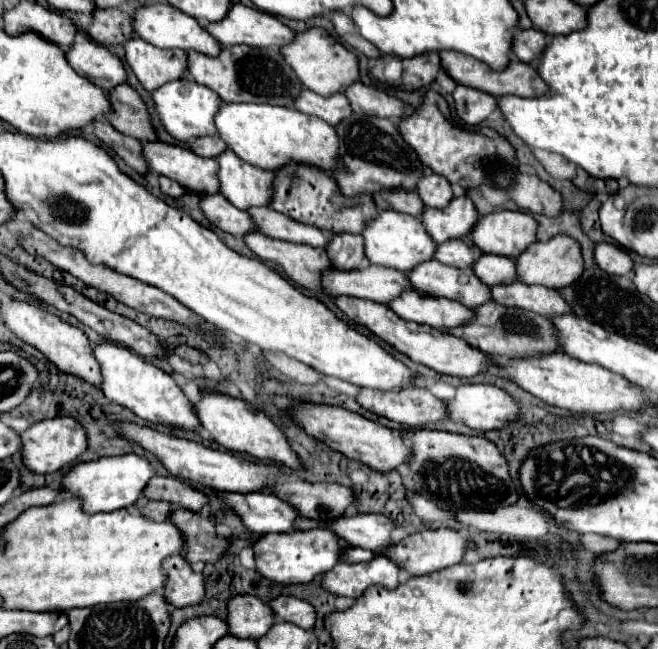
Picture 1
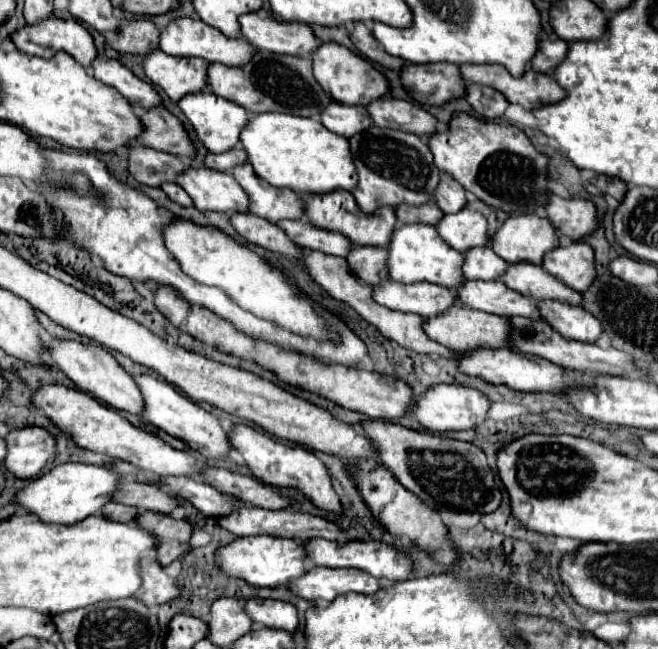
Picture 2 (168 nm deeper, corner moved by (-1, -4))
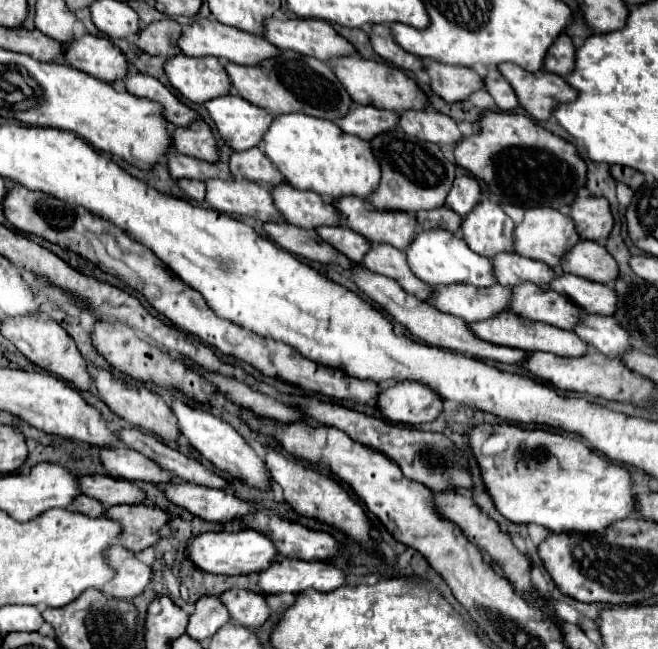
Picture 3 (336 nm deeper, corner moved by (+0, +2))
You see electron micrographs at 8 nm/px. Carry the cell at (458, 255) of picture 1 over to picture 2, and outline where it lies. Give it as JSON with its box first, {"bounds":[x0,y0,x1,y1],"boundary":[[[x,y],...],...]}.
{"bounds":[464,246,508,280],"boundary":[[[490,246],[472,248],[466,252],[464,276],[468,280],[498,280],[508,270],[508,262],[498,258]]]}

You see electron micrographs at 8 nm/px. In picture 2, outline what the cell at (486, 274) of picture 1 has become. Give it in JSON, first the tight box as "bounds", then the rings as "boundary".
{"bounds":[500,262,582,306],"boundary":[[[518,262],[510,264],[508,272],[500,278],[508,288],[530,296],[534,300],[560,300],[572,306],[582,306],[582,294],[574,292],[562,280],[556,280],[552,274],[544,272],[540,266]]]}

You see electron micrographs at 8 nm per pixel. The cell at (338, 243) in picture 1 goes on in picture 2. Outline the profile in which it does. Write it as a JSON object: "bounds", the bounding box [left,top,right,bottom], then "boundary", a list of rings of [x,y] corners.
{"bounds":[346,246,390,284],"boundary":[[[354,246],[350,252],[350,258],[346,258],[352,272],[360,276],[368,284],[378,284],[384,280],[390,280],[388,274],[388,252],[386,248],[378,246]]]}

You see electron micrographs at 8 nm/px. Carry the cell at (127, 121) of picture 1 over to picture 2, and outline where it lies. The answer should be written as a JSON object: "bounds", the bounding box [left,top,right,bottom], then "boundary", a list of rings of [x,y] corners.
{"bounds":[138,108,196,160],"boundary":[[[152,108],[142,114],[142,124],[144,124],[144,134],[138,136],[138,142],[142,146],[150,146],[180,158],[192,160],[196,156],[196,148],[184,128],[184,124],[170,114],[164,108]]]}

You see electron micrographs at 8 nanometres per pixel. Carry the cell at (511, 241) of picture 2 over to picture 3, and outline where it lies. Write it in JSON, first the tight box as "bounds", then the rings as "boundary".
{"bounds":[513,208,579,268],"boundary":[[[529,208],[525,210],[525,218],[521,224],[515,226],[515,238],[513,238],[513,250],[519,256],[545,262],[551,268],[557,268],[559,258],[579,242],[579,236],[575,232],[575,226],[569,216],[553,210],[553,208]]]}

